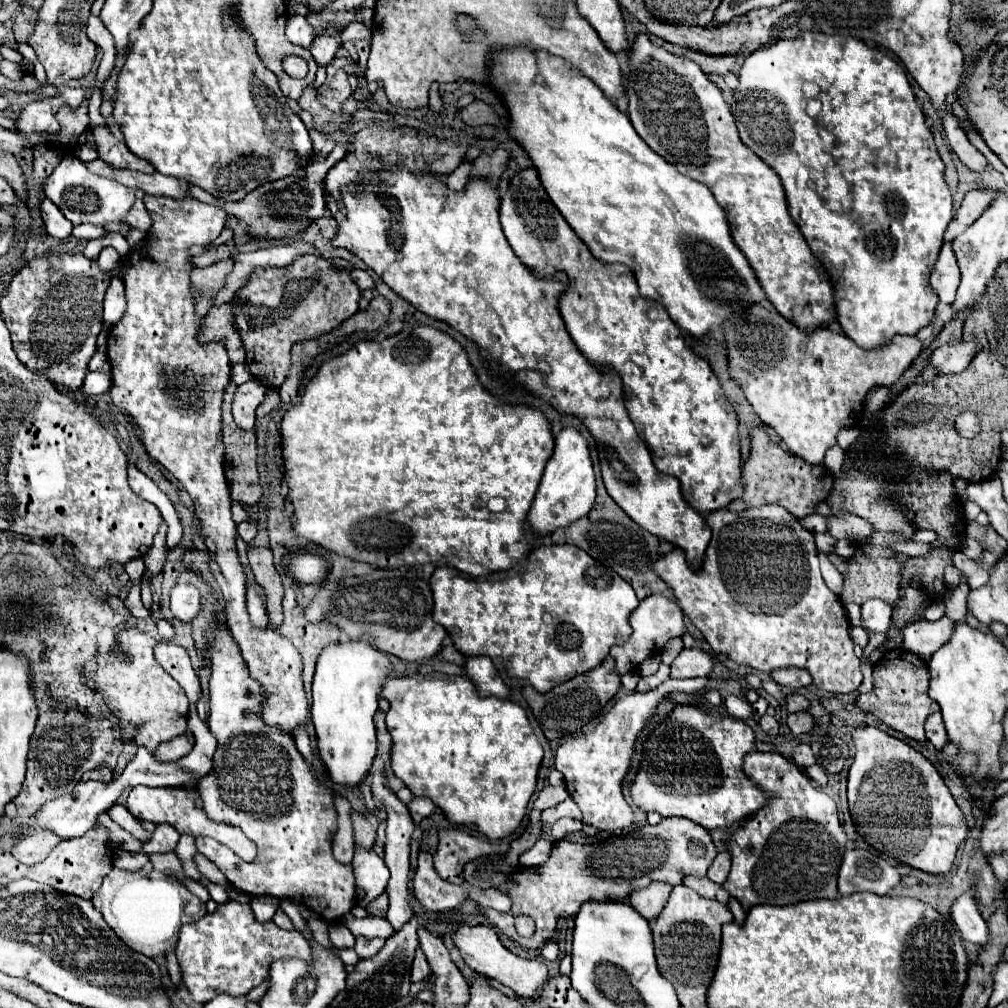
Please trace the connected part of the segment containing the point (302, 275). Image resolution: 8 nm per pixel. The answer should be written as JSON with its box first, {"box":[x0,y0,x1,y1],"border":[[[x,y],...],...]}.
{"box":[235,254,361,388],"border":[[[305,254],[299,256],[291,266],[283,270],[259,270],[259,274],[255,274],[251,284],[247,282],[247,286],[239,290],[237,294],[239,300],[235,300],[235,326],[247,350],[245,364],[261,384],[265,384],[267,388],[279,388],[285,382],[291,368],[293,344],[303,340],[313,340],[331,332],[333,328],[337,328],[341,322],[345,322],[359,310],[357,304],[361,298],[361,290],[353,282],[351,270],[353,264],[349,264],[343,258],[325,260],[325,258]]]}

